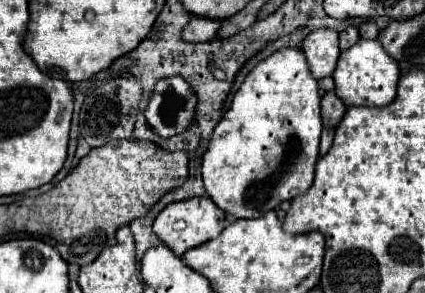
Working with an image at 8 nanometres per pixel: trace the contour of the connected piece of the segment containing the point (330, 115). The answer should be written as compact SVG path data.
M327 92L321 100L321 116L325 126L337 126L345 114L347 106L341 102L341 98L335 92Z

